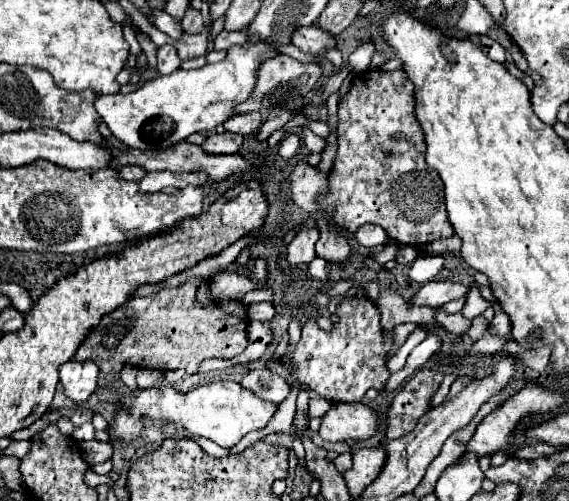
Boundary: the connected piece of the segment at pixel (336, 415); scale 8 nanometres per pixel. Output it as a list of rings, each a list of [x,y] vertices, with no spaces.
[[[331,404],[329,412],[321,418],[319,436],[329,442],[343,442],[343,440],[361,440],[369,438],[377,432],[377,414],[365,404]]]

